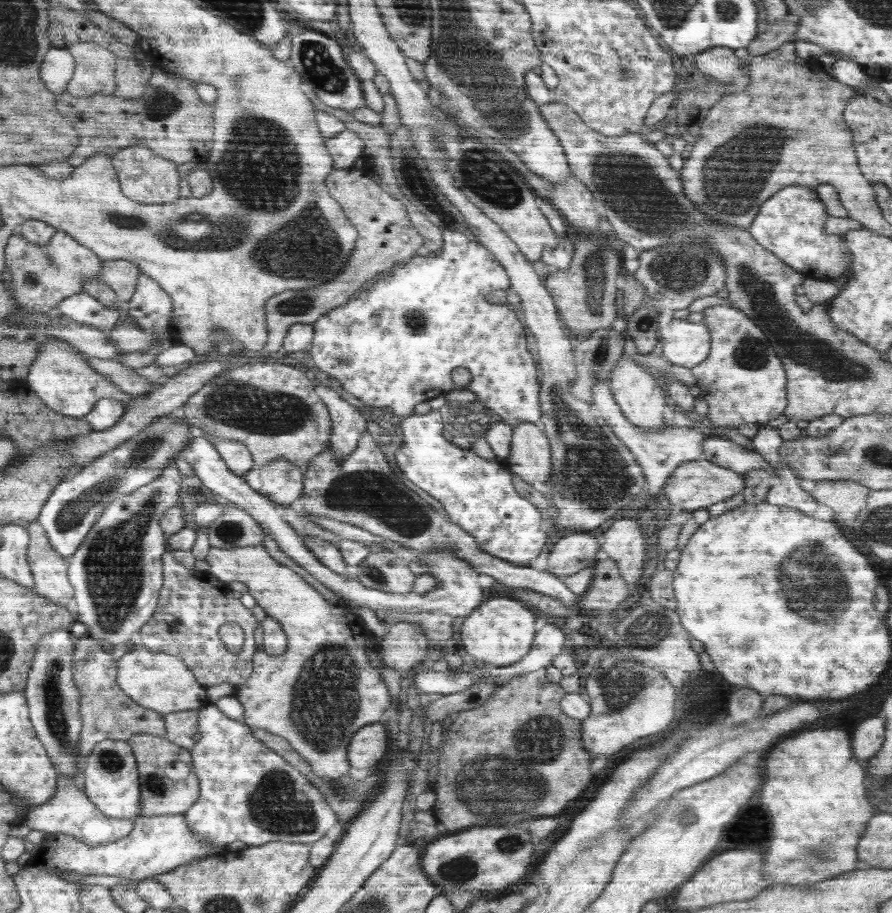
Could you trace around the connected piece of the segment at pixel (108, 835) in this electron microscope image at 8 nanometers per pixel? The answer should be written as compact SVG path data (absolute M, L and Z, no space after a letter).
M66 775L58 776L56 794L48 802L32 806L25 813L22 822L29 826L31 830L71 834L90 846L100 846L101 844L119 841L133 830L133 819L106 816L101 809L96 808L95 804L88 800L83 790L76 787L73 779L69 779Z

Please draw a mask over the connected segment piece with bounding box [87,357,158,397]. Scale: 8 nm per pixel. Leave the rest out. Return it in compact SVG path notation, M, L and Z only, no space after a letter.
M87 358L87 363L102 376L109 376L113 385L120 390L131 394L132 397L140 396L149 392L152 392L154 388L153 385L158 385L158 383L152 383L150 379L142 379L140 375L138 375L134 368L128 368L126 365L118 362L116 359L101 359L101 358Z

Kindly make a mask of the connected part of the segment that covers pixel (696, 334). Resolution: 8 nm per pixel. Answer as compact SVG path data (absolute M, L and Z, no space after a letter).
M672 319L668 325L659 327L659 341L662 342L661 355L670 363L692 368L707 359L711 336L709 328L706 328L704 322L698 323L687 321L687 319Z

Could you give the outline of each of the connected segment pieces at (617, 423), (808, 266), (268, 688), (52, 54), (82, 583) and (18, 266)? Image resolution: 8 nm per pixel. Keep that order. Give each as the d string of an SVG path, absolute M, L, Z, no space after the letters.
M598 380L593 386L593 403L596 406L596 413L606 424L610 425L612 433L624 443L628 450L631 450L632 456L635 456L635 462L642 468L648 485L643 492L647 492L648 497L654 503L653 505L648 504L646 508L649 506L654 508L656 507L655 499L662 494L666 480L672 475L672 472L683 463L700 458L701 444L706 436L697 427L666 427L655 432L647 432L647 430L630 424L630 421L622 414L621 408L616 404L610 386L611 383L601 382L601 380Z
M794 184L782 188L762 203L748 232L758 244L773 252L793 270L800 272L805 279L836 282L851 267L852 254L847 250L842 236L825 233L826 218L828 214L825 204L815 187Z
M262 545L232 549L211 546L205 559L210 564L207 572L218 576L218 580L246 584L257 605L268 617L274 617L288 636L288 650L282 656L270 656L262 649L253 656L253 674L234 693L244 707L242 721L252 730L261 728L287 740L292 750L308 762L318 779L335 781L342 778L350 770L346 750L349 750L353 736L362 727L379 722L382 712L390 706L388 688L380 680L378 672L368 664L364 650L365 631L359 619L352 610L346 610L346 606L336 608L326 604L310 584L270 557Z
M52 46L41 66L40 77L45 87L57 96L67 90L67 84L74 72L75 61L69 51Z
M170 464L165 474L153 483L138 488L132 495L114 500L101 518L94 523L93 530L76 550L76 554L67 560L67 577L74 591L78 622L87 626L87 634L98 642L104 641L112 646L136 640L138 634L160 606L160 590L164 584L163 559L168 550L168 539L161 528L161 519L166 511L178 502L180 492L180 474L175 464Z
M57 230L45 245L30 242L22 235L10 235L5 247L5 268L13 274L15 300L20 306L25 305L25 308L36 313L49 313L51 308L55 308L65 298L83 292L86 280L98 279L102 266L102 260L93 249L82 246L73 236L60 230Z

